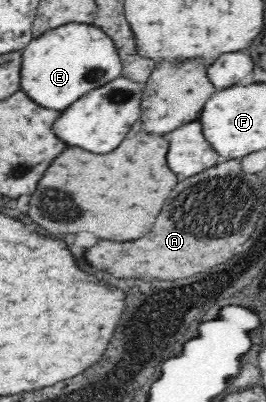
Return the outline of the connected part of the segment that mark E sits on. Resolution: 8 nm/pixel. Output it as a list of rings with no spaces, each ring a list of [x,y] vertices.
[[[71,22],[45,32],[21,51],[20,90],[35,104],[65,110],[83,94],[121,76],[113,41],[94,24]]]

